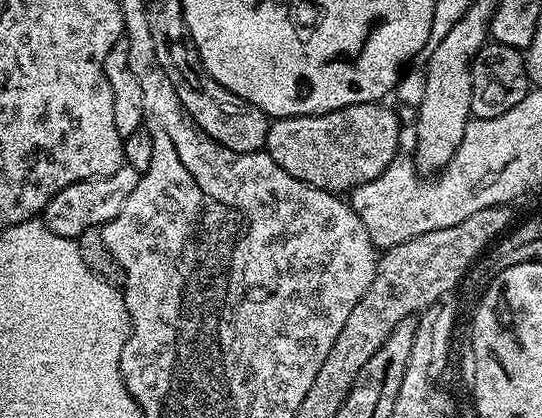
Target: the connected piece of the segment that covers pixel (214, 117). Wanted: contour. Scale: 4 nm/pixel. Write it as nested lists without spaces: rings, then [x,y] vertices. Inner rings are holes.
[[[187,44],[184,45],[170,50],[168,57],[166,53],[166,60],[163,62],[169,79],[174,83],[174,91],[178,91],[178,99],[182,103],[182,107],[192,116],[196,126],[202,131],[206,131],[206,135],[210,135],[210,139],[222,143],[222,147],[239,153],[261,152],[266,143],[270,124],[268,114],[263,113],[258,107],[254,107],[254,103],[226,91],[226,87],[219,85],[205,71],[195,49]]]

